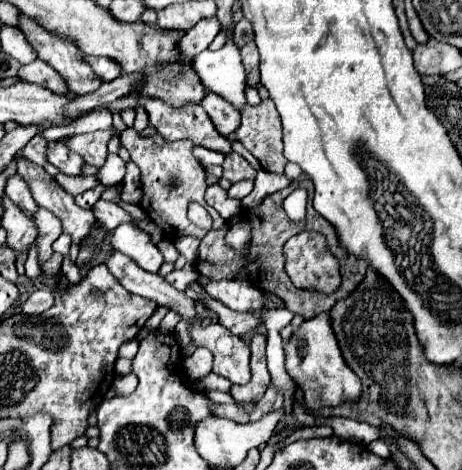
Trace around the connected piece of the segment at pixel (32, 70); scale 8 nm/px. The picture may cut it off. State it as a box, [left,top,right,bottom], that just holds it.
[18,59,68,95]

